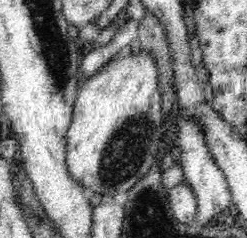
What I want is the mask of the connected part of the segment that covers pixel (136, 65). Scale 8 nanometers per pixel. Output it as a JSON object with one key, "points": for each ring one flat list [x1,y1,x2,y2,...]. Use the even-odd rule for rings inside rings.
{"points":[[135,45,131,52,109,60,94,76,82,82,66,132,66,165,73,180,81,182,94,194,115,196,131,190,150,171,165,133,158,80,159,69,150,52]]}

